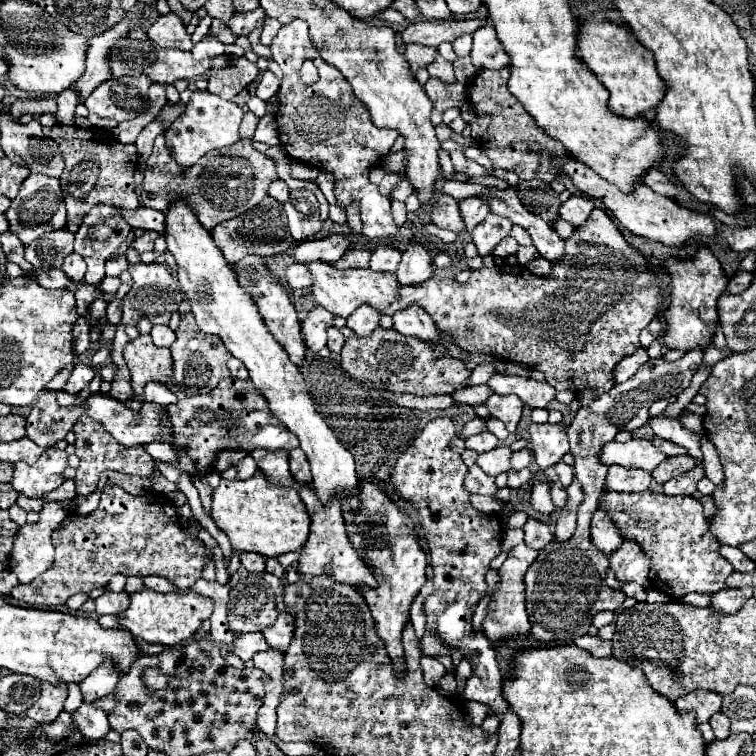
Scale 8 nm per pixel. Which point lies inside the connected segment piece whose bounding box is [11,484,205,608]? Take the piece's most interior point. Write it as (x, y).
(131, 535)

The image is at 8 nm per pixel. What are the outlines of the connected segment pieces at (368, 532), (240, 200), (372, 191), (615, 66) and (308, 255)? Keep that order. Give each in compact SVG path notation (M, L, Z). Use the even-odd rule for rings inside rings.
M361 482L359 488L361 506L355 512L345 510L343 518L347 524L347 534L353 548L361 554L361 558L371 566L373 576L377 578L377 590L363 590L363 598L371 610L375 620L375 630L379 638L385 642L387 656L393 662L395 672L405 670L405 656L401 634L409 622L409 608L425 584L425 552L419 546L419 538L415 536L415 528L411 518L405 516L373 482Z
M159 134L155 138L153 152L145 164L147 170L145 170L145 180L141 184L143 206L159 212L167 212L173 200L183 200L193 208L199 224L205 226L209 234L217 224L225 220L233 220L235 216L257 206L267 196L269 184L277 180L275 162L267 158L263 152L257 152L249 140L239 140L221 150L213 150L203 158L199 158L199 162L189 170L181 170L181 166L173 162L165 146L163 134Z
M297 20L289 26L283 26L271 42L271 54L283 70L283 82L277 92L279 112L275 120L285 152L293 160L333 172L337 178L335 196L339 200L339 206L345 210L355 198L361 204L363 236L369 240L395 236L399 232L399 226L391 216L391 200L387 196L381 196L377 186L369 182L369 168L377 166L387 156L399 134L395 130L381 130L369 122L369 114L365 106L353 98L349 82L345 82L341 72L335 66L329 66L313 48L305 22ZM305 60L311 60L319 70L319 80L313 86L303 86L299 82L299 68Z
M591 14L579 26L577 58L591 70L599 82L609 90L609 108L619 116L639 116L655 108L665 96L665 82L661 82L653 54L643 48L635 36L625 28L609 22L605 16Z
M333 234L319 240L307 240L297 244L295 248L295 262L307 264L307 262L335 262L341 258L341 254L347 250L349 238L343 234Z

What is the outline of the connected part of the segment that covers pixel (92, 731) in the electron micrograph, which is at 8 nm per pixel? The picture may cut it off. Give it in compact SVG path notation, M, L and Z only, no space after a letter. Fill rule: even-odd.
M83 704L73 714L73 720L81 728L83 736L87 736L87 738L99 740L99 738L103 738L111 730L109 720L107 720L107 714L101 708L95 708L93 704Z

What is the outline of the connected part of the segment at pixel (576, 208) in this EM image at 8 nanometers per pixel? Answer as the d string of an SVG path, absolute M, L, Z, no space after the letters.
M573 194L567 202L561 204L559 216L561 216L563 220L567 220L571 226L577 228L577 226L581 226L581 224L589 218L589 214L591 214L593 208L595 208L595 202L593 202L591 198Z

